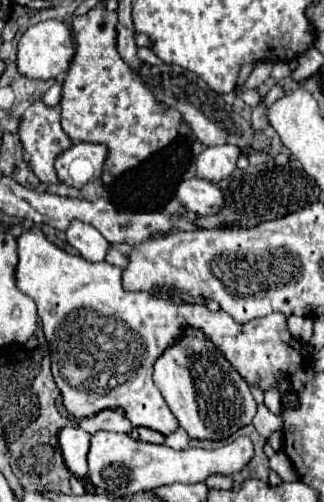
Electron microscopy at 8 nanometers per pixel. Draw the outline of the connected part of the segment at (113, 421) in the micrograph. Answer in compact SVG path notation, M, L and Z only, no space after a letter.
M104 409L92 417L86 417L80 421L80 427L88 433L96 431L118 431L118 433L132 433L132 423L120 409Z

